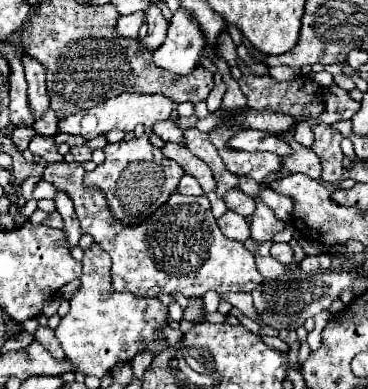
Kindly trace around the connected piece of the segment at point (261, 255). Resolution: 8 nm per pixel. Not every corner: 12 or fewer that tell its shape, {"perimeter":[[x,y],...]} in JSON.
{"perimeter":[[271,243],[243,245],[253,253],[257,269],[265,279],[277,279],[287,273],[285,267],[271,257]]}

